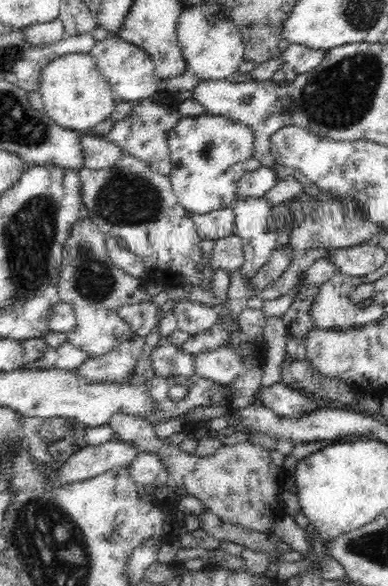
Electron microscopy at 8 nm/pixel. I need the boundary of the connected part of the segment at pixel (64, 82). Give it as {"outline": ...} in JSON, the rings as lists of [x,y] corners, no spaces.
{"outline":[[[68,53],[50,61],[41,70],[38,91],[43,100],[44,113],[60,127],[78,134],[110,118],[115,109],[112,89],[89,53]]]}

